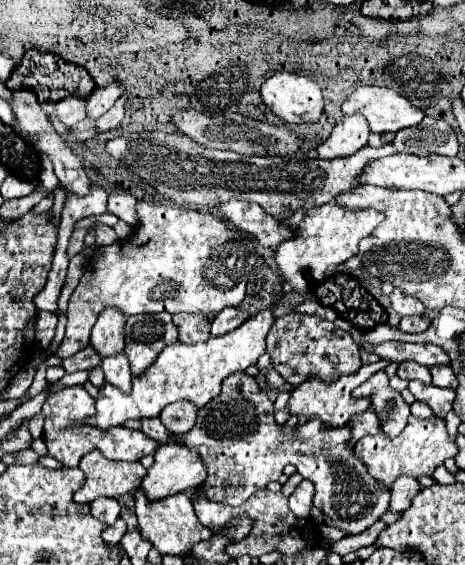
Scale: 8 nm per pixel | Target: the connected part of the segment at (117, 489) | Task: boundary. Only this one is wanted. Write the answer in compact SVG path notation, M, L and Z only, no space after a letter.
M98 450L80 460L80 470L86 476L84 486L74 494L76 502L88 504L100 496L120 498L140 486L146 468L140 462L108 460Z

